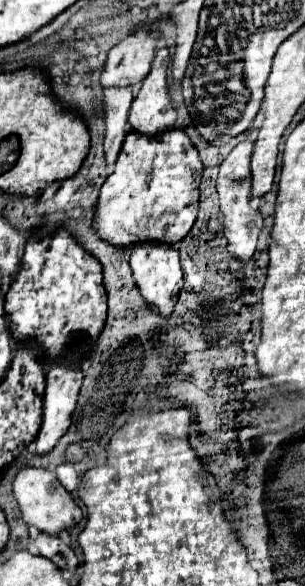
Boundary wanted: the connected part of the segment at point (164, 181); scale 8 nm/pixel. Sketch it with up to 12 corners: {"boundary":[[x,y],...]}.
{"boundary":[[184,129],[130,131],[102,185],[112,245],[176,243],[204,163]]}

